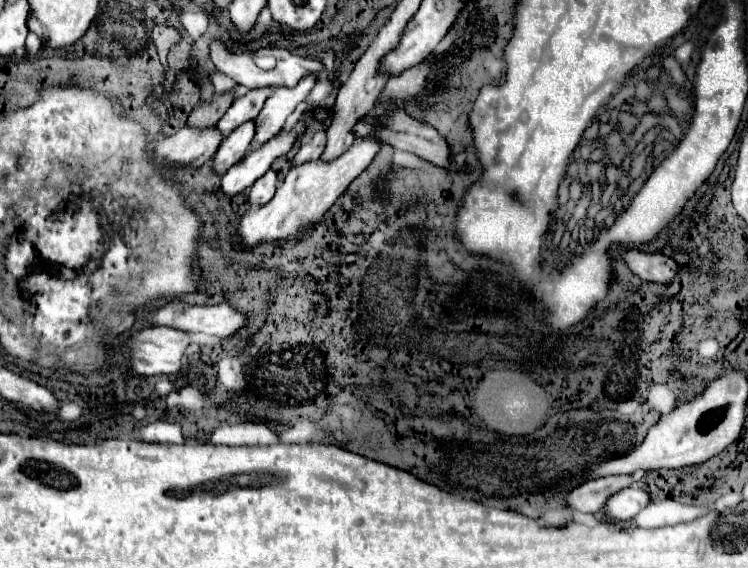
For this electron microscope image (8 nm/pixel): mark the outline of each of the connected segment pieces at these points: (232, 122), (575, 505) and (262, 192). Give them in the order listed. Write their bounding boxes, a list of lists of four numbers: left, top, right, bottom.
[[216,90,272,136],[566,476,636,514],[250,169,278,208]]

